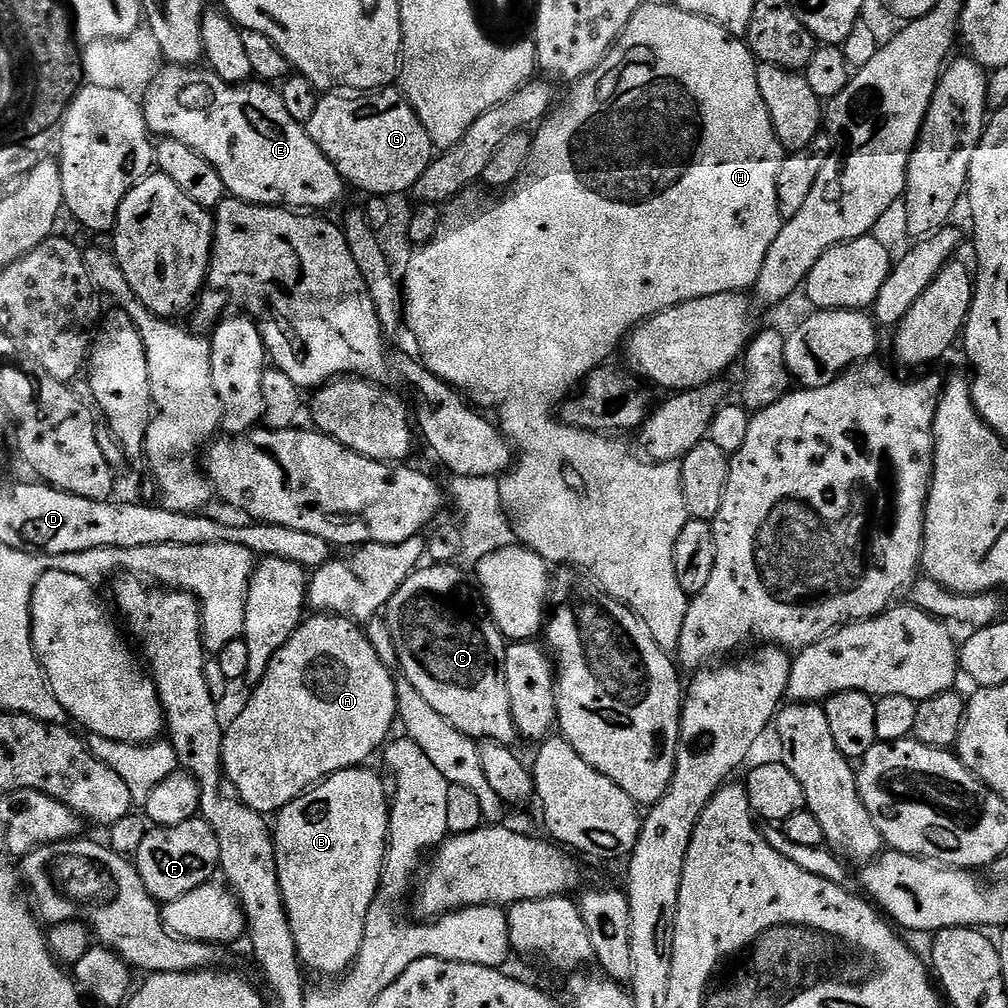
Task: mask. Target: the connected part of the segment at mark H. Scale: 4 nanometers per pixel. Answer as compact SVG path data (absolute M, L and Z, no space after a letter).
M646 2L634 14L634 18L630 18L630 22L624 27L624 33L616 39L612 49L604 55L602 62L596 67L593 72L586 74L582 79L575 81L571 85L572 93L568 96L568 101L564 105L557 107L535 129L532 136L532 153L528 159L528 165L524 168L524 173L517 178L515 184L511 185L503 193L504 196L501 200L488 200L484 204L482 197L476 193L476 190L465 190L451 201L443 209L440 217L440 225L438 226L438 234L434 234L434 238L429 244L417 247L413 251L410 258L410 266L406 270L406 274L402 279L402 295L404 297L404 324L407 331L412 332L414 338L418 340L421 347L420 360L424 367L431 370L433 374L445 384L452 385L453 388L459 390L477 409L488 410L484 408L493 408L494 411L500 415L499 423L502 425L502 431L509 441L514 445L515 451L519 453L515 457L514 463L507 473L499 477L499 484L501 490L501 502L504 505L504 511L511 520L512 528L516 532L517 541L523 547L536 552L548 561L552 566L571 566L585 574L587 574L598 585L600 591L608 596L612 596L620 604L630 609L636 617L646 626L646 630L650 630L650 634L654 638L654 642L658 642L658 646L662 646L662 650L669 654L675 653L680 646L680 635L682 634L682 622L686 622L686 614L688 613L688 601L690 597L682 590L682 586L678 586L678 574L674 574L674 542L678 538L678 534L682 534L682 526L686 526L688 521L688 507L686 506L686 498L684 497L684 490L682 488L682 474L680 473L681 465L673 462L671 464L658 464L649 462L647 459L635 456L622 441L616 440L620 438L609 438L604 434L597 434L595 432L587 432L581 428L575 428L569 424L558 422L557 412L563 405L564 401L568 399L570 393L583 381L584 377L588 376L595 370L595 368L607 365L608 360L612 356L612 351L621 347L622 341L635 329L637 324L643 324L646 320L651 320L653 316L657 316L660 312L664 312L667 308L678 306L682 302L690 302L698 298L710 298L710 294L726 294L727 292L739 292L741 294L747 293L749 290L755 289L758 282L758 274L762 274L762 262L766 262L766 254L770 251L770 245L774 243L774 238L778 238L778 230L782 223L782 217L778 210L778 170L782 170L782 162L785 158L785 151L782 145L778 142L778 138L774 134L774 126L770 122L770 110L766 110L766 102L762 102L762 90L758 90L758 74L756 73L758 61L752 55L747 43L743 39L737 38L729 34L725 28L718 26L712 20L708 20L705 16L698 14L690 14L686 10L682 10L675 3L672 4L652 4Z

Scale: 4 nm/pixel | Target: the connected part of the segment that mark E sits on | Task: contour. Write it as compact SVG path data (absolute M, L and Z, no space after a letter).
M164 66L157 72L143 93L142 107L144 121L148 124L149 133L156 138L182 142L186 146L190 146L190 150L194 150L199 156L206 158L206 162L210 162L210 166L214 166L214 170L218 170L218 178L222 178L225 193L229 197L244 200L247 204L271 204L289 210L324 210L320 208L332 208L344 196L345 180L340 177L336 167L326 158L326 154L322 154L322 150L318 150L316 143L308 137L307 127L294 122L294 118L290 118L290 114L286 114L286 106L282 103L279 91L271 83L227 84L218 74L204 66Z

